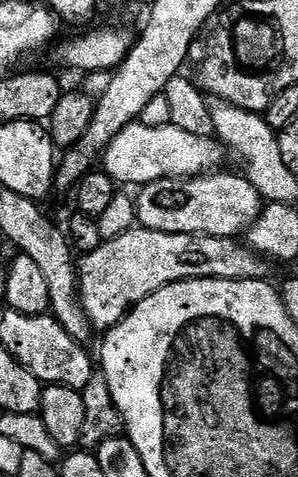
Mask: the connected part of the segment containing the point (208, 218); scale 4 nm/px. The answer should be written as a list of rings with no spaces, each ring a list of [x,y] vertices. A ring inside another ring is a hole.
[[[223,171],[142,185],[139,196],[134,197],[136,221],[144,228],[165,234],[242,237],[263,212],[265,201],[246,176],[238,171]]]

